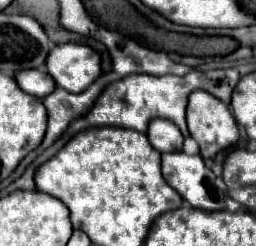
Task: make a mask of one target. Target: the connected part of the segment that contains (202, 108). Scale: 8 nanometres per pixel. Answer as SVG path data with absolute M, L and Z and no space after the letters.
M195 90L189 96L187 126L205 160L215 158L219 152L239 142L239 126L229 106L203 90Z

